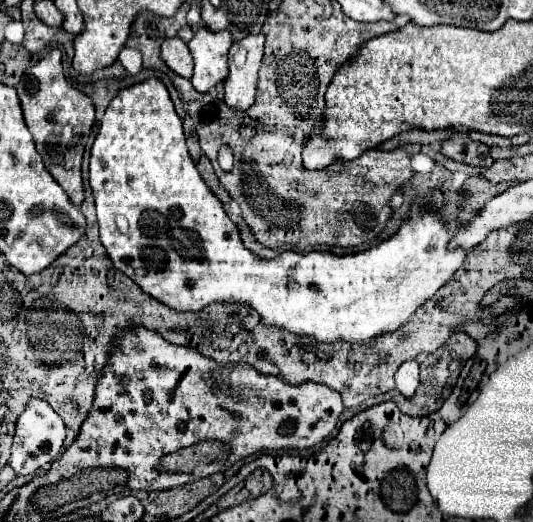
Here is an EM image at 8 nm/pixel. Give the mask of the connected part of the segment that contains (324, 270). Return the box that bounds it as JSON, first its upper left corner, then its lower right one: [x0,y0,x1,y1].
[91,78,465,342]

